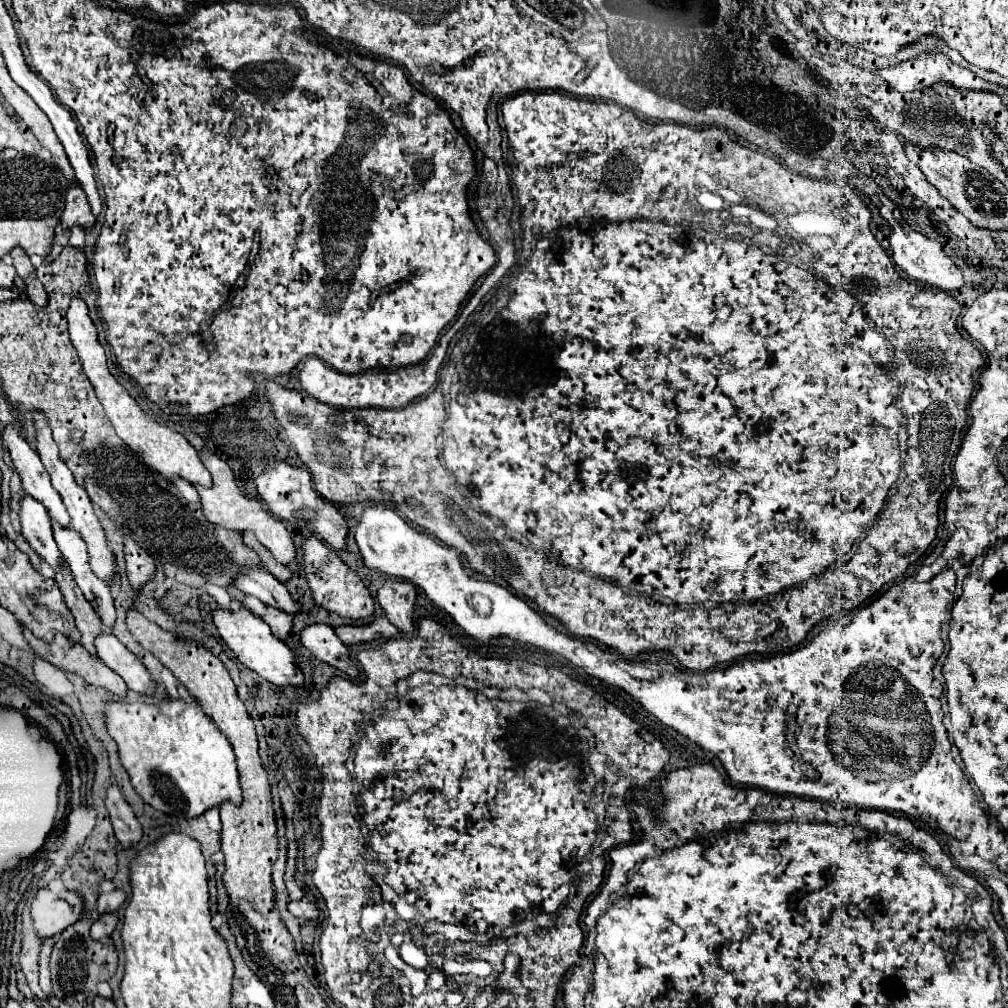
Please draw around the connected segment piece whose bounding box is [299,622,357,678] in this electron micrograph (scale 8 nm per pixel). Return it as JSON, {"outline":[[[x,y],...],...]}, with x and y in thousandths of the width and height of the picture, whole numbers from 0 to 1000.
{"outline":[[[307,619],[297,629],[299,639],[311,647],[313,653],[318,657],[332,661],[340,667],[344,667],[348,673],[354,671],[354,661],[346,655],[344,641],[332,631],[330,623],[324,619]]]}

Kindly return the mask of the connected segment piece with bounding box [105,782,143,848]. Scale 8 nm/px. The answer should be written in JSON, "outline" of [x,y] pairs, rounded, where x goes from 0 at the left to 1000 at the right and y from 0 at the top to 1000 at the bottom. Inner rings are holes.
{"outline":[[[114,776],[106,782],[104,802],[106,802],[110,817],[114,821],[114,831],[118,833],[118,837],[122,841],[126,841],[126,839],[130,839],[130,837],[140,833],[140,827],[142,827],[140,825],[140,817],[136,815],[130,800],[122,792],[120,782]]]}

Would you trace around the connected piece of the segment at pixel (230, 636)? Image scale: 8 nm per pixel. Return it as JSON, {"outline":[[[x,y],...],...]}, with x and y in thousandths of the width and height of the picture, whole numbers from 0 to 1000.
{"outline":[[[215,603],[211,607],[211,619],[215,621],[221,637],[229,643],[233,653],[239,659],[243,659],[245,663],[249,663],[251,667],[255,667],[259,673],[263,673],[265,677],[275,679],[275,681],[283,681],[283,679],[299,681],[301,679],[301,669],[293,659],[291,647],[285,643],[283,637],[279,637],[275,631],[271,631],[267,621],[257,611],[249,609],[245,603],[237,603],[237,605]]]}

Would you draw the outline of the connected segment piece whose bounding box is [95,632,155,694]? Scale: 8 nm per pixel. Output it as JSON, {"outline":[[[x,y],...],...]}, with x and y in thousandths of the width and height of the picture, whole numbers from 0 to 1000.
{"outline":[[[100,627],[94,633],[94,645],[96,645],[96,653],[102,655],[110,665],[114,665],[124,675],[128,685],[140,688],[150,688],[154,685],[154,679],[146,663],[112,629]]]}

